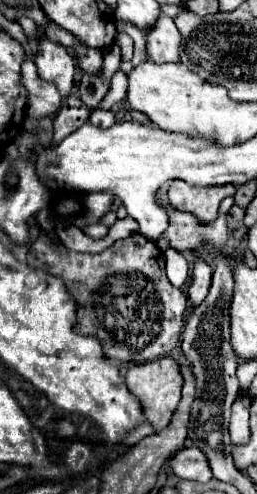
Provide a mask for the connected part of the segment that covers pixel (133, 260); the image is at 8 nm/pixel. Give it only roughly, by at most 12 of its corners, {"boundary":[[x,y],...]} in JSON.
{"boundary":[[131,233],[97,255],[41,235],[27,261],[65,281],[109,359],[179,345],[187,295]]}

